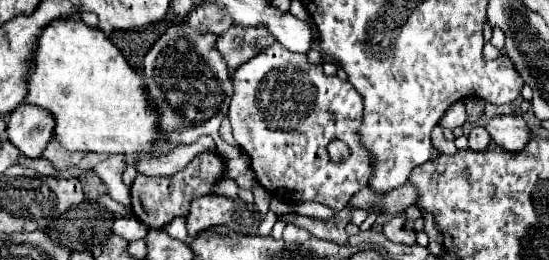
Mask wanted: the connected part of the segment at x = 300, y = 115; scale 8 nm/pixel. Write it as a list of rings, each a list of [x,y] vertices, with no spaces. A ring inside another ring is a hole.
[[[273,43],[269,49],[243,63],[233,73],[233,99],[229,105],[229,121],[233,127],[233,137],[239,147],[249,155],[251,169],[257,175],[257,181],[279,199],[289,203],[315,201],[329,205],[333,209],[343,209],[357,189],[365,187],[369,177],[373,175],[373,153],[361,145],[361,137],[357,137],[357,129],[361,127],[363,101],[357,89],[349,81],[341,81],[337,75],[327,77],[323,67],[317,63],[309,63],[303,53],[293,53],[285,49],[281,43]],[[265,121],[297,121],[295,129],[271,129]],[[331,139],[341,139],[349,145],[351,155],[343,163],[333,163],[327,153],[327,143]]]

